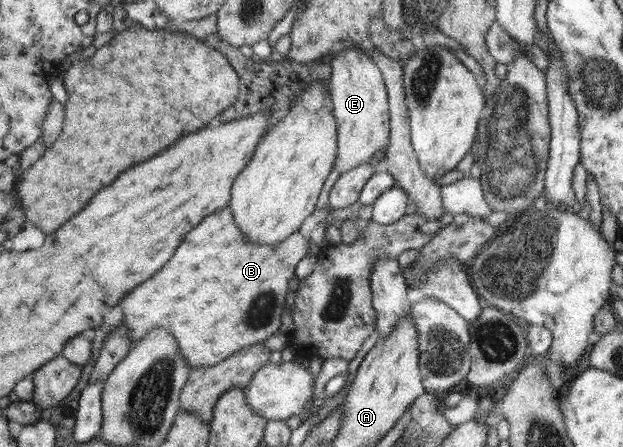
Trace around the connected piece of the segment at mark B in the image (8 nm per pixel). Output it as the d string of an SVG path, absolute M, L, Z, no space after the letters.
M223 208L223 210L217 210L215 214L203 218L187 236L185 240L179 244L177 252L173 254L173 258L165 264L165 268L161 268L155 276L151 276L147 282L139 284L127 298L123 298L121 306L123 306L123 316L125 318L121 325L125 325L128 328L128 333L130 334L130 339L133 344L135 344L140 338L147 334L154 328L166 328L177 341L179 345L179 350L187 361L190 368L208 367L219 364L224 358L230 357L233 353L241 350L242 348L253 346L254 344L259 344L265 342L273 333L278 332L278 328L281 324L281 317L283 317L283 309L285 309L285 301L287 300L287 292L290 290L288 287L289 279L294 276L295 266L305 258L307 255L307 250L309 250L310 242L306 240L305 236L301 232L295 232L291 236L287 236L283 242L279 244L261 246L261 244L251 244L245 240L245 236L241 234L239 228L233 222L233 216L229 212L229 208Z

